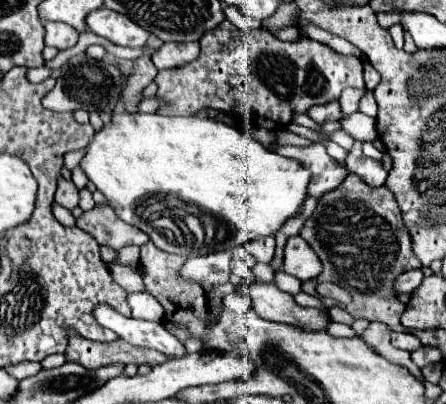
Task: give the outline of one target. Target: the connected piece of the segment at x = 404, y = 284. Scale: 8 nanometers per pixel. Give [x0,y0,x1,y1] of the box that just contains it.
[395,269,423,293]

